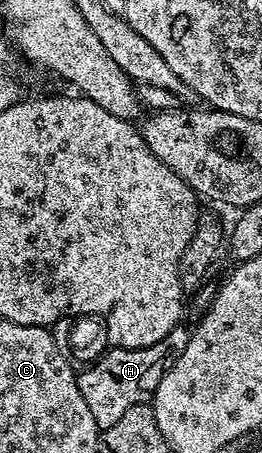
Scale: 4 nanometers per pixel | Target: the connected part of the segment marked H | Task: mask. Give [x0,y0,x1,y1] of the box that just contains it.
[77,325,191,429]

